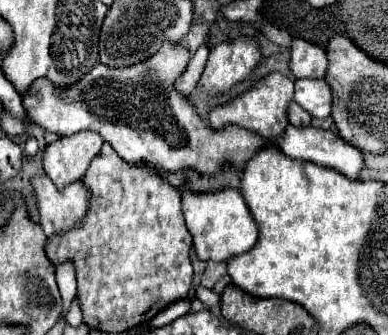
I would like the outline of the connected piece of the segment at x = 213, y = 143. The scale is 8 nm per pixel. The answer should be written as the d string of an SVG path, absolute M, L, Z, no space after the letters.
M165 43L165 47L137 67L113 69L99 63L69 87L55 87L43 77L21 95L23 107L27 117L49 133L73 135L83 129L97 131L129 163L149 163L149 167L167 171L197 167L203 173L213 173L225 161L231 161L241 171L245 161L265 145L265 139L239 127L225 127L223 131L207 129L195 107L189 107L189 101L173 89L173 81L185 71L187 61L187 47Z

